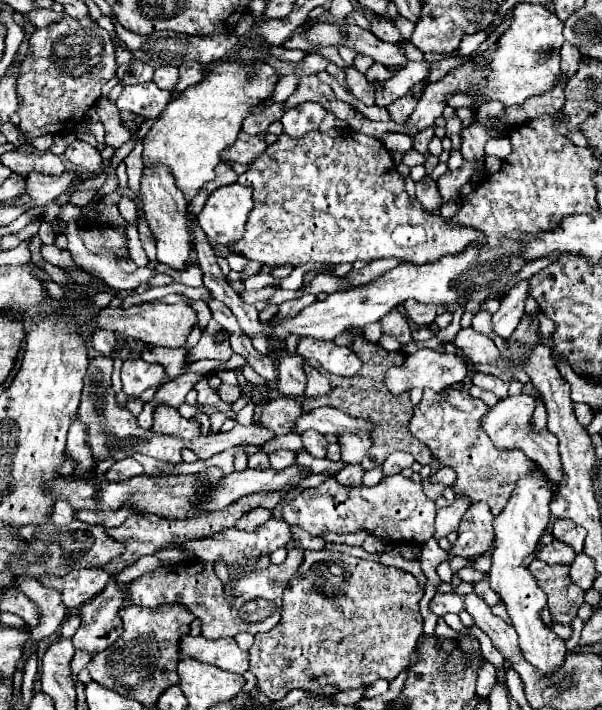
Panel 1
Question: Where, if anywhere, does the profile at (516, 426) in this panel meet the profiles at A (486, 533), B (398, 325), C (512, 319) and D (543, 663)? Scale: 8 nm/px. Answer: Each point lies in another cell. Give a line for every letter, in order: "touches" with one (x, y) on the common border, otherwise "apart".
A: apart
B: apart
C: apart
D: touches (547, 478)

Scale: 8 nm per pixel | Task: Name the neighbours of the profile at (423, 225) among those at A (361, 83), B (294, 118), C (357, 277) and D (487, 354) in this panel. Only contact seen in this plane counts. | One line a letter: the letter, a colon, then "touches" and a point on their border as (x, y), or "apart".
A: apart
B: touches (300, 136)
C: touches (386, 258)
D: apart

